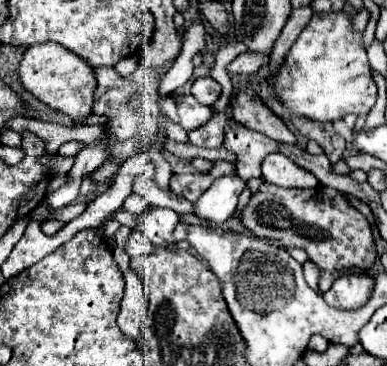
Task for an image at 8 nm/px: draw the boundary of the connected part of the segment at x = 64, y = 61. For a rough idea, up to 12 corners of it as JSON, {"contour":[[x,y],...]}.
{"contour":[[35,44],[19,76],[47,106],[91,114],[93,68],[61,44]]}

